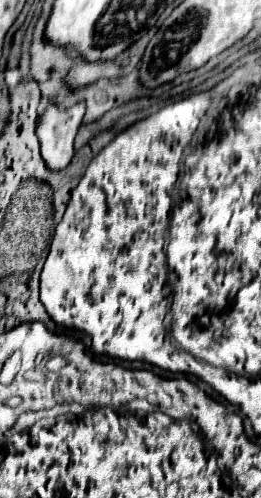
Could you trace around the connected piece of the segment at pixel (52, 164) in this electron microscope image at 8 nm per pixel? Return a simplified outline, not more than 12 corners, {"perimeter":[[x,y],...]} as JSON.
{"perimeter":[[48,102],[36,122],[42,158],[66,168],[86,102]]}

